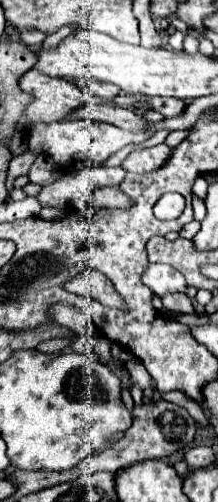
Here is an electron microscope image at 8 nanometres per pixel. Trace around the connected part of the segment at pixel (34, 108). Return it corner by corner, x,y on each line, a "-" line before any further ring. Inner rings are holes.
34,69
22,75
18,87
32,95
32,103
26,105
26,113
24,113
24,117
30,123
60,121
70,113
70,109
74,111
76,107
90,101
88,91
84,91
76,83
68,79
34,73

